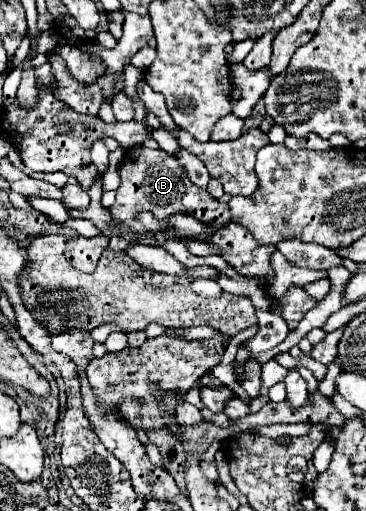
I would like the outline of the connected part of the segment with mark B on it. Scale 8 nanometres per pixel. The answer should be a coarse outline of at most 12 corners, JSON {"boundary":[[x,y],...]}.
{"boundary":[[141,145],[125,153],[111,213],[149,245],[135,219],[189,213],[215,233],[227,203],[193,185],[177,157]]}

